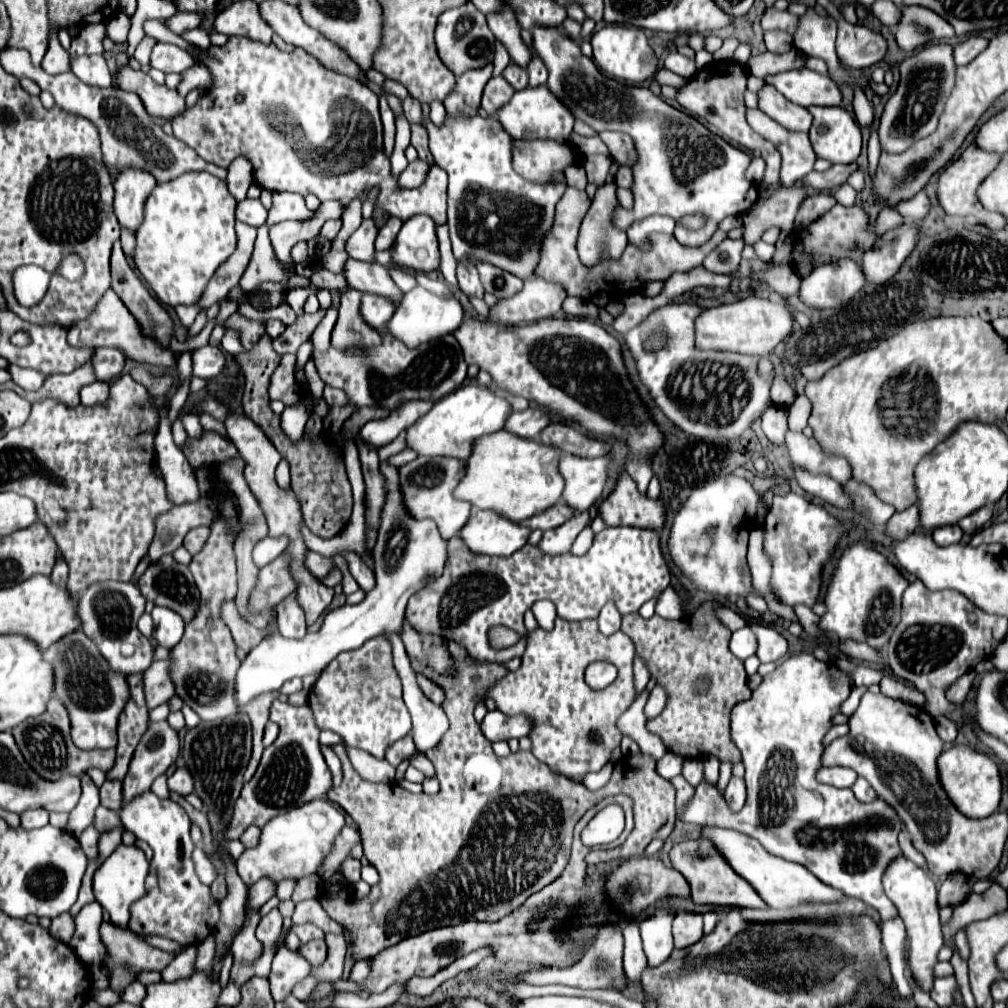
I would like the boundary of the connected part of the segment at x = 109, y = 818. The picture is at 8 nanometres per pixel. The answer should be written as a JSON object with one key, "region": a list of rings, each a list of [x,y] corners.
{"region":[[[98,807],[96,811],[96,819],[94,819],[94,827],[104,833],[104,831],[110,831],[114,827],[120,825],[120,817],[116,811],[110,811],[110,809],[104,809],[104,807]]]}

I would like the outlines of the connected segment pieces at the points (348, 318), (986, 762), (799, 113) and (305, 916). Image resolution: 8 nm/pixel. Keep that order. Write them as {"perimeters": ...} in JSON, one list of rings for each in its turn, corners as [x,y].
{"perimeters":[[[[348,289],[340,299],[338,321],[332,331],[332,343],[338,349],[346,349],[358,341],[366,345],[378,345],[380,341],[378,331],[362,319],[360,299],[362,293],[356,293],[356,289]]],[[[952,745],[948,751],[944,751],[938,757],[938,771],[940,771],[940,781],[946,787],[946,793],[950,793],[952,803],[958,805],[958,809],[966,817],[982,819],[998,811],[1002,799],[1002,775],[994,759],[972,749],[970,745]]],[[[764,85],[764,89],[758,93],[758,107],[778,121],[784,129],[796,131],[796,133],[808,133],[812,125],[812,115],[804,109],[788,101],[782,93],[778,93],[774,87]]],[[[308,899],[308,901],[302,901],[296,905],[296,911],[292,915],[292,921],[296,925],[304,925],[304,923],[312,923],[316,927],[320,927],[324,933],[342,933],[344,929],[332,921],[328,917],[328,913],[318,905],[318,901],[314,899]]]]}

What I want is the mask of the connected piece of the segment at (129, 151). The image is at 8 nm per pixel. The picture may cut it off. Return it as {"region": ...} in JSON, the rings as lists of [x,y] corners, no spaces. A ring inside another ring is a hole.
{"region":[[[72,71],[60,73],[60,75],[42,73],[40,79],[36,79],[36,81],[42,91],[50,91],[54,95],[58,107],[62,107],[68,113],[90,119],[98,127],[104,163],[108,169],[120,171],[122,167],[140,167],[140,169],[150,171],[158,181],[176,179],[184,171],[208,171],[220,179],[226,179],[228,169],[202,161],[194,153],[194,149],[190,149],[176,137],[166,135],[162,131],[162,127],[154,125],[136,93],[128,93],[118,87],[100,89],[100,87],[86,85]]]}

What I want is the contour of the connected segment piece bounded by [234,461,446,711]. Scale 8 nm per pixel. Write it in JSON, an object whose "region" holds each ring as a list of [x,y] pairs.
{"region":[[[380,461],[380,471],[386,483],[386,501],[380,513],[380,529],[374,549],[376,587],[366,593],[362,603],[344,605],[330,611],[318,633],[308,633],[304,639],[284,639],[280,637],[278,629],[274,629],[270,639],[264,639],[260,645],[256,645],[236,673],[234,699],[238,711],[262,693],[278,691],[286,679],[304,677],[324,669],[342,651],[358,649],[364,641],[378,637],[384,631],[400,633],[400,619],[404,617],[408,599],[422,589],[426,581],[442,573],[446,561],[446,541],[440,537],[438,527],[430,519],[418,521],[416,517],[410,517],[398,487],[398,467],[390,465],[388,461]]]}

